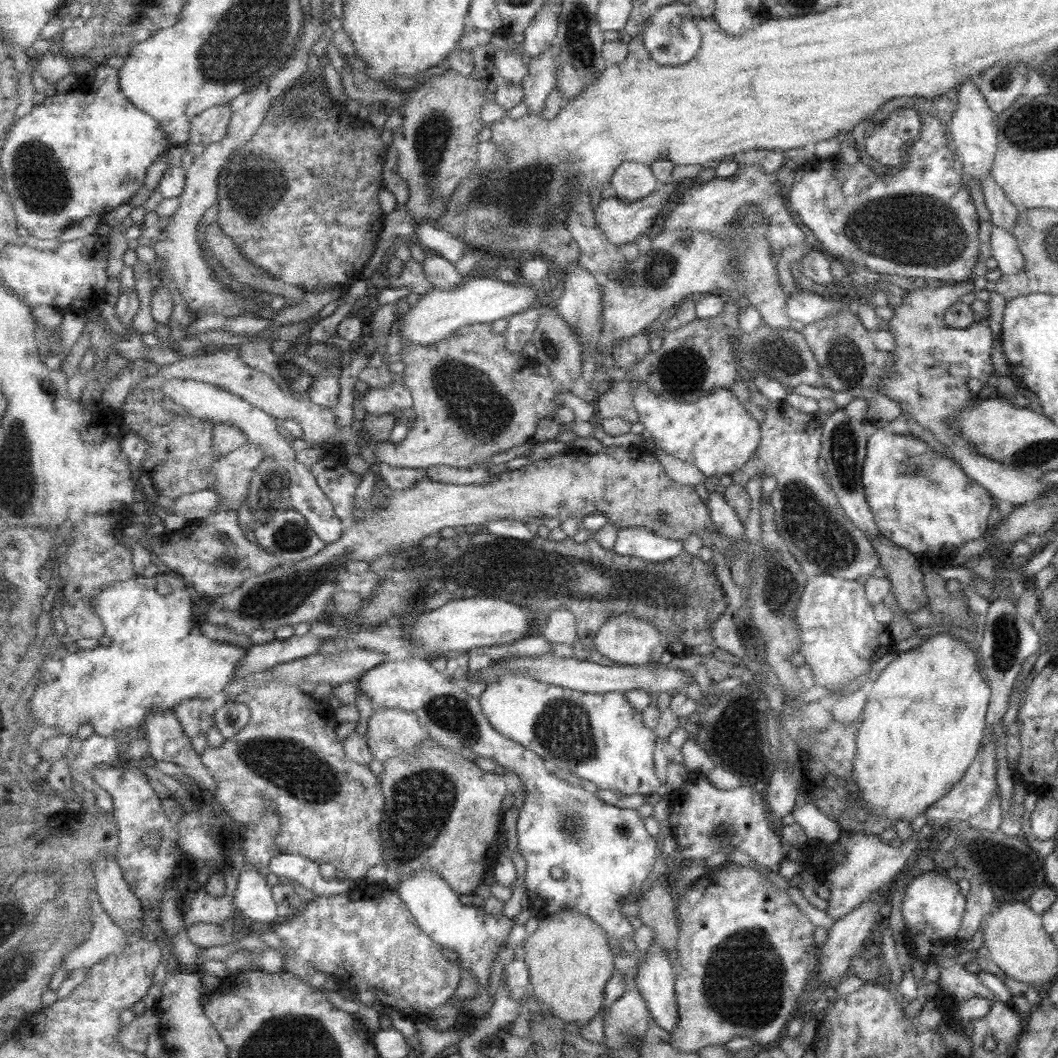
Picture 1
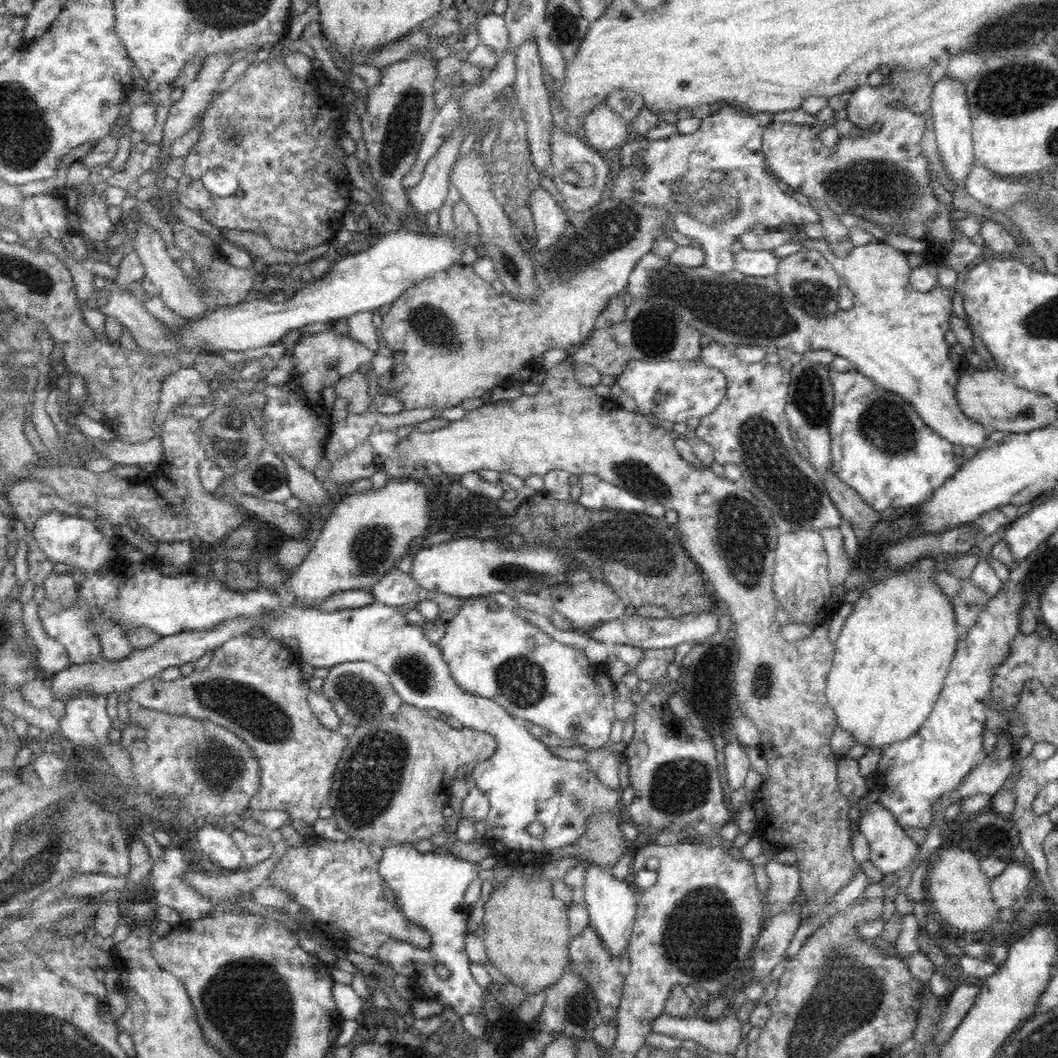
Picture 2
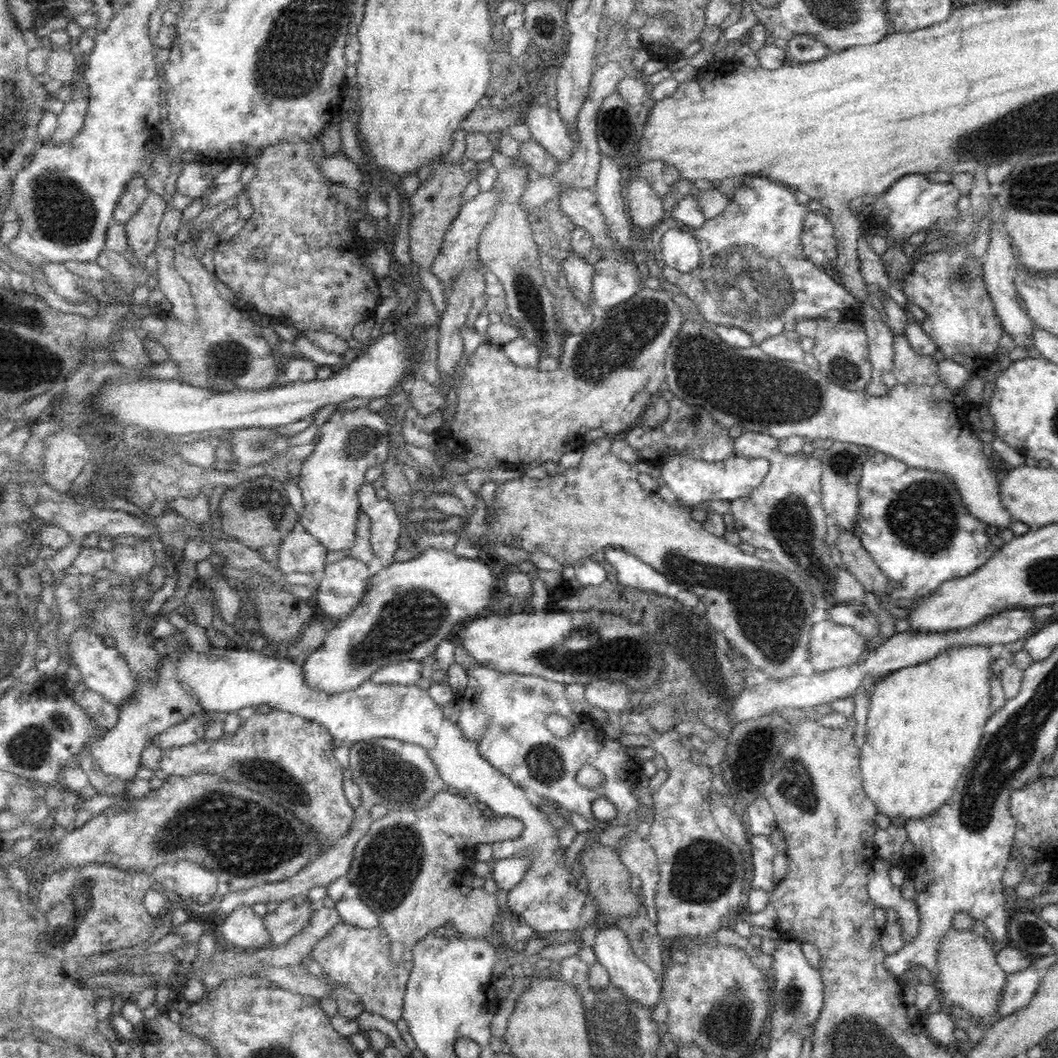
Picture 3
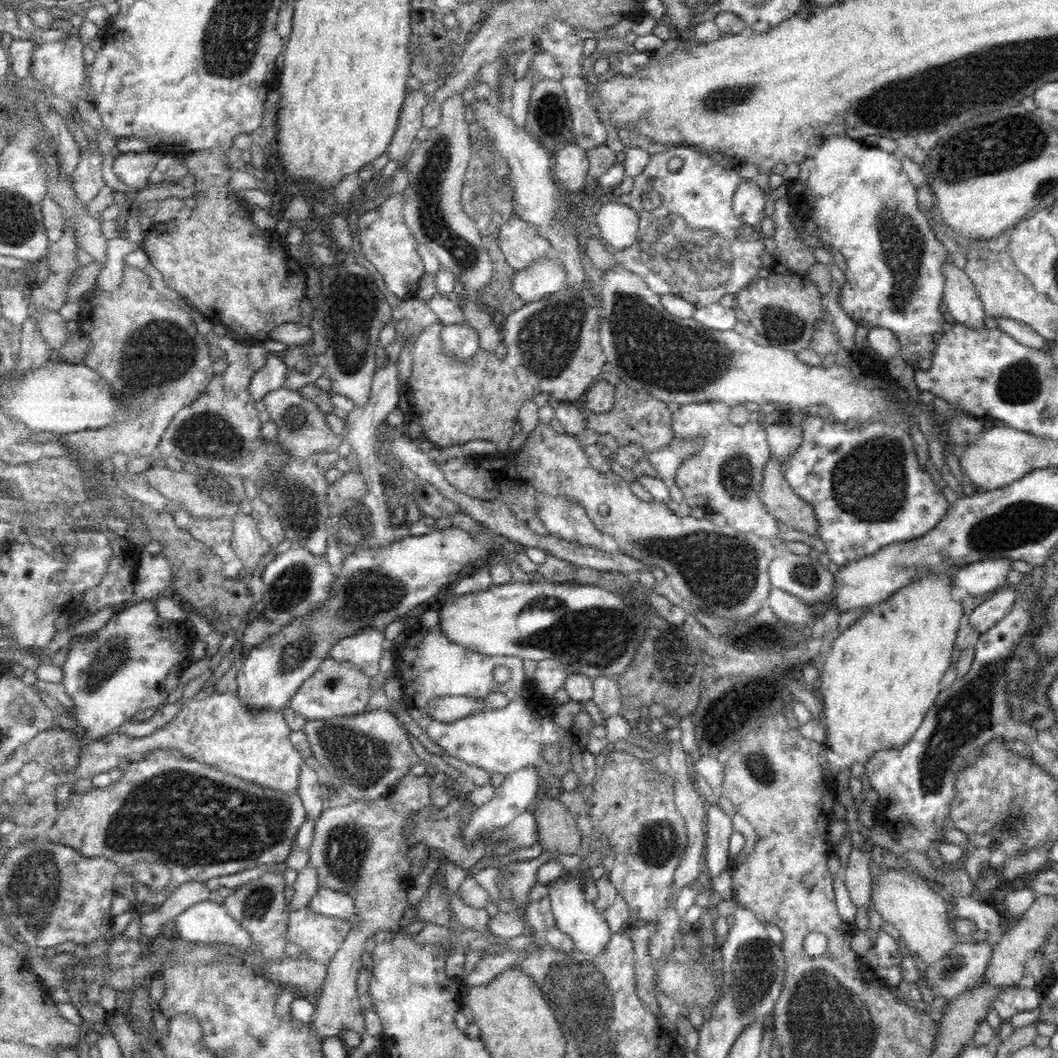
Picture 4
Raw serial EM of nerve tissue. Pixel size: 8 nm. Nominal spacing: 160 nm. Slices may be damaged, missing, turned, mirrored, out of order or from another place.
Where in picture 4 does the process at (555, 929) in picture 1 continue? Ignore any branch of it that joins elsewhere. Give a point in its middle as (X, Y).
(514, 1016)

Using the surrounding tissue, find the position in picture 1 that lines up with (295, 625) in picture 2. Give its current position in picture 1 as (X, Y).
(333, 679)

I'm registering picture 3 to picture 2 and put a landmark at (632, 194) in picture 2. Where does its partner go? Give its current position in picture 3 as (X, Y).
(672, 278)

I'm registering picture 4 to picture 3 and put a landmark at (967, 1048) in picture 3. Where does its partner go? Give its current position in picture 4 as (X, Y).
(933, 1010)

